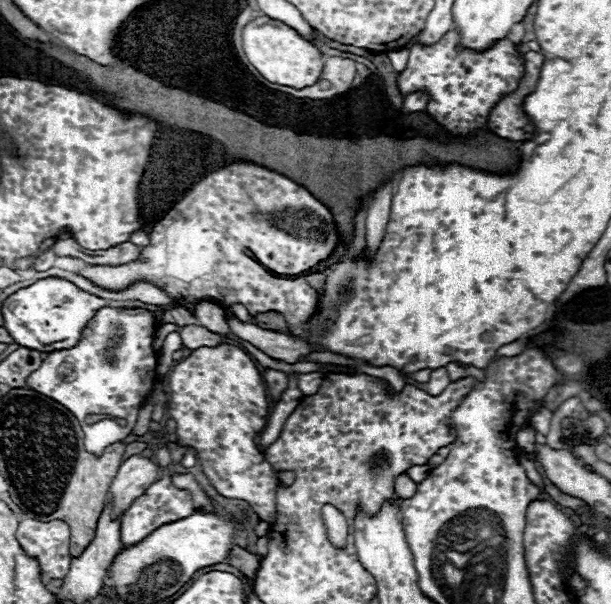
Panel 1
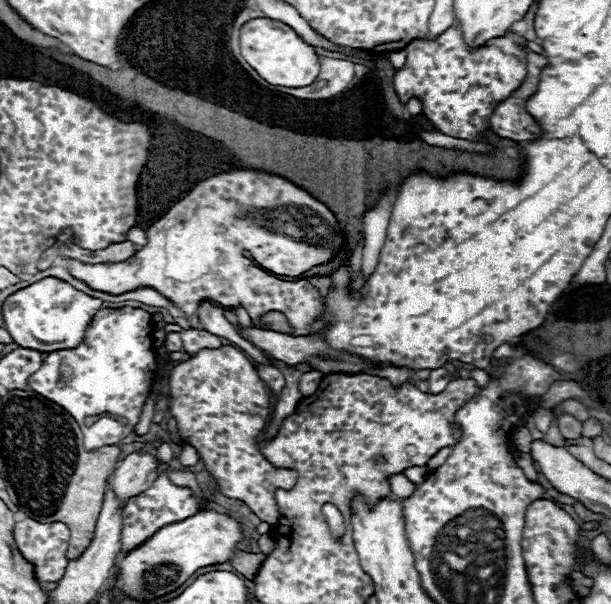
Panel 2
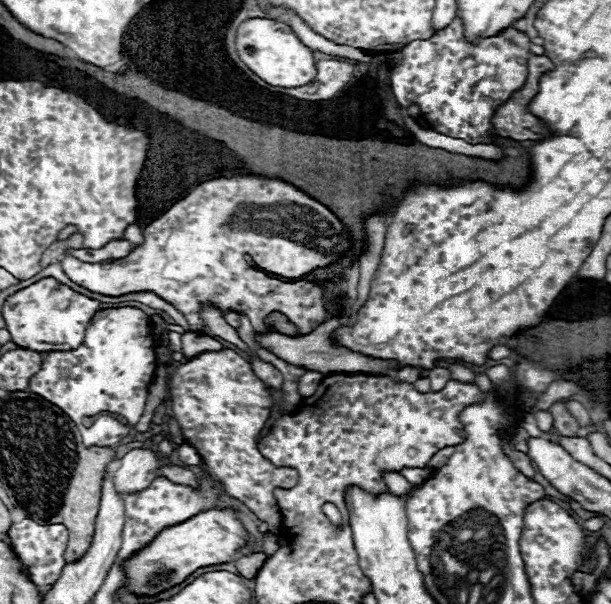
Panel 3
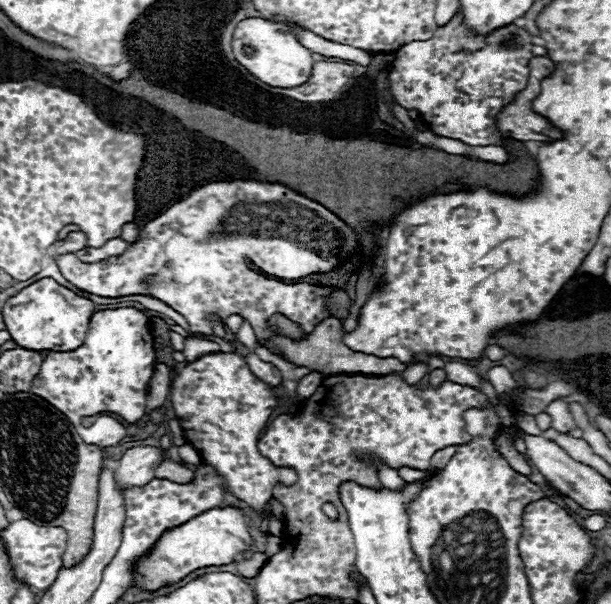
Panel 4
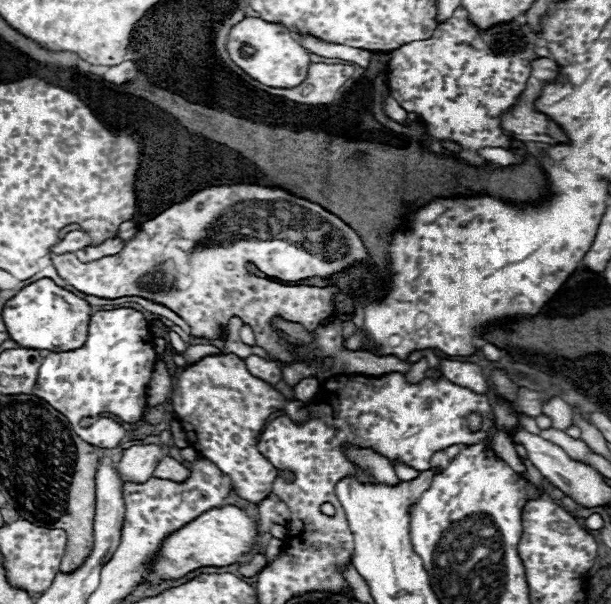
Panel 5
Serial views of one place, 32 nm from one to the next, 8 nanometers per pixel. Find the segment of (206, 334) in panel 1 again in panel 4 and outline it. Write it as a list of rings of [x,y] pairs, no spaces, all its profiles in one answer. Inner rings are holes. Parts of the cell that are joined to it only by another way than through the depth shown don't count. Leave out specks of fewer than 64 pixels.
[[[190,336],[188,340],[184,340],[184,352],[182,354],[184,354],[186,362],[194,362],[204,354],[214,354],[214,352],[220,352],[220,346],[208,338]]]

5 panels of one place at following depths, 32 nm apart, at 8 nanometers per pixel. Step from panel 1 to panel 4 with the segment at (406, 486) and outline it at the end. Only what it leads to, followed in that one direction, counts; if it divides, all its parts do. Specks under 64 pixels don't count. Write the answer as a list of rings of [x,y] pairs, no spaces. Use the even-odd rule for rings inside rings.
[[[378,464],[376,472],[378,472],[378,478],[380,478],[380,482],[382,482],[386,488],[392,488],[392,490],[398,490],[398,488],[402,488],[404,480],[398,476],[398,472],[396,472],[394,468],[390,468],[390,466],[386,466],[386,464]]]

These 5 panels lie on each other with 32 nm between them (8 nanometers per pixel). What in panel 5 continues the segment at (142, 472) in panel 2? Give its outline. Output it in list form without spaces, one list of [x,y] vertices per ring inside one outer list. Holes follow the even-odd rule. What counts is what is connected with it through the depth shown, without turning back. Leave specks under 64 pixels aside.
[[[146,444],[146,446],[132,446],[124,450],[122,460],[116,464],[122,480],[134,480],[134,482],[146,482],[152,474],[158,462],[168,454],[166,446],[158,444]]]

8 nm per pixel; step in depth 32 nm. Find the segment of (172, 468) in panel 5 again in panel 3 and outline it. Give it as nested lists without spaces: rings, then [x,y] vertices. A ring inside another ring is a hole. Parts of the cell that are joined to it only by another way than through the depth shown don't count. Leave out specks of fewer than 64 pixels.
[[[162,464],[162,466],[158,468],[158,476],[164,476],[164,478],[172,480],[174,484],[190,484],[190,486],[196,486],[196,476],[194,476],[194,472],[186,470],[184,466]]]

